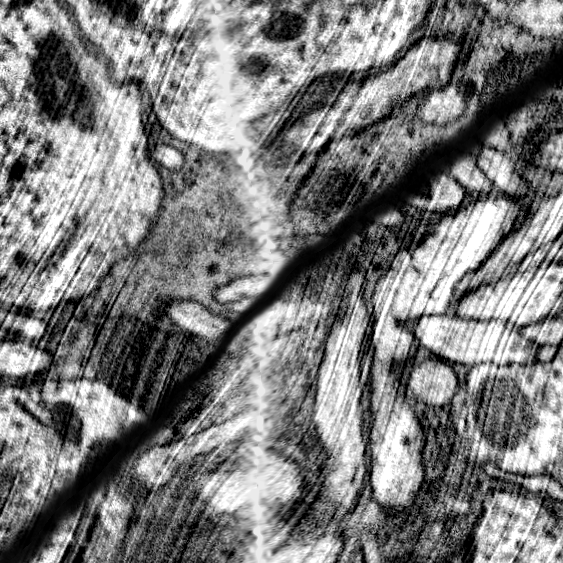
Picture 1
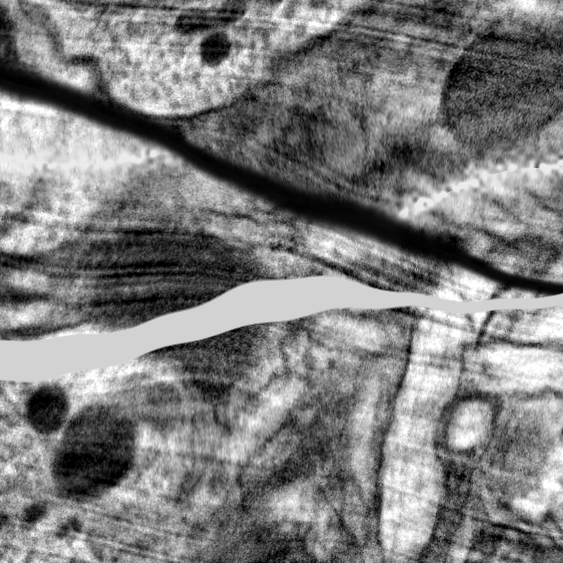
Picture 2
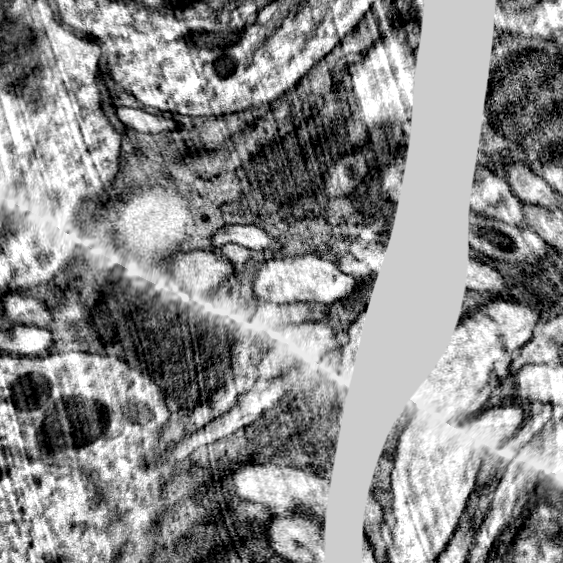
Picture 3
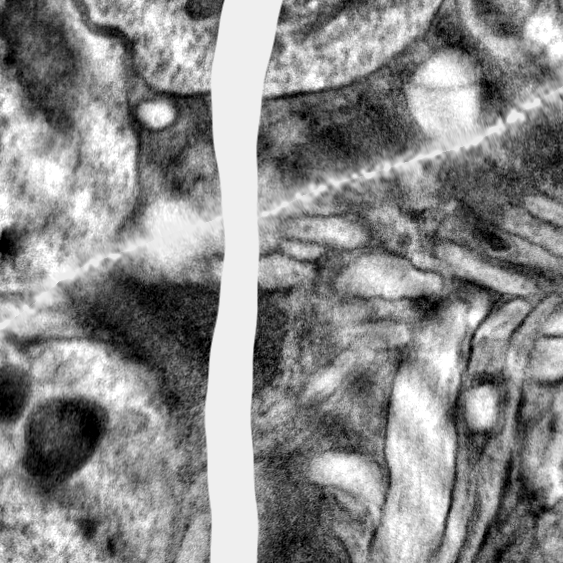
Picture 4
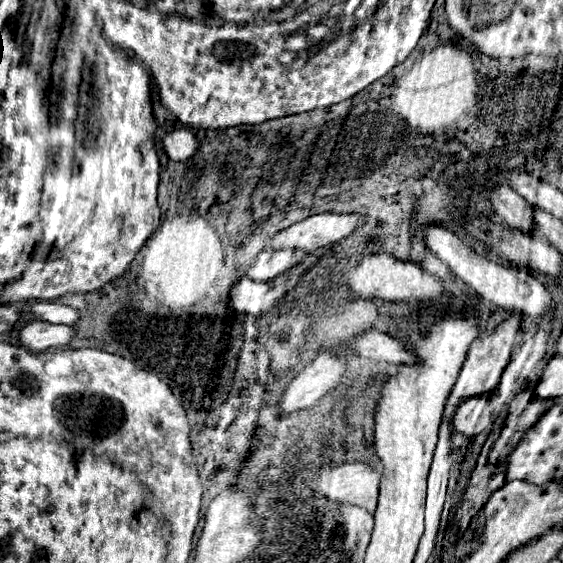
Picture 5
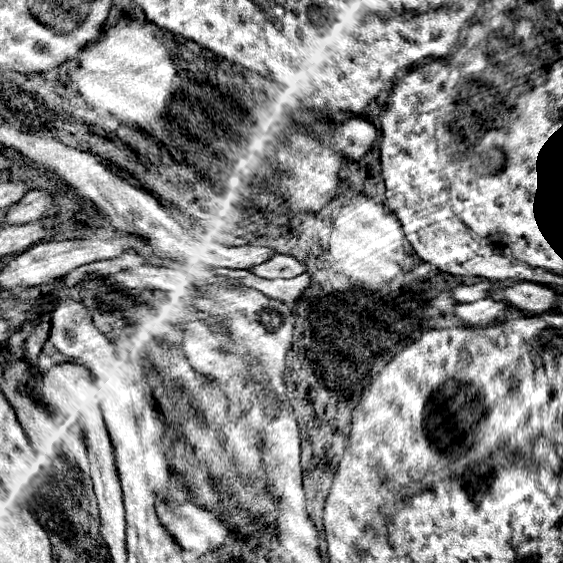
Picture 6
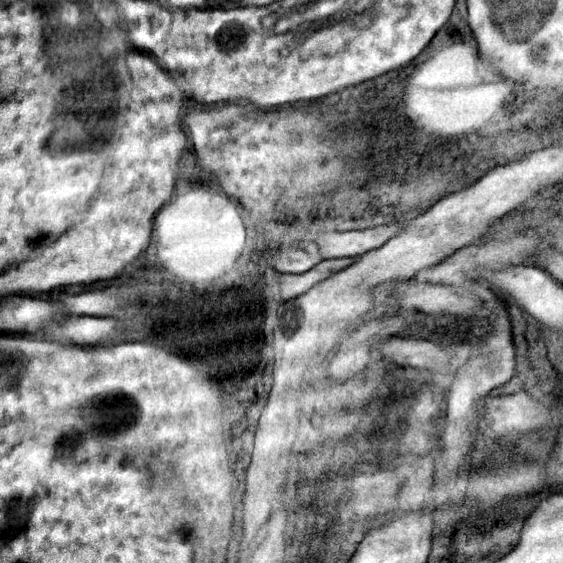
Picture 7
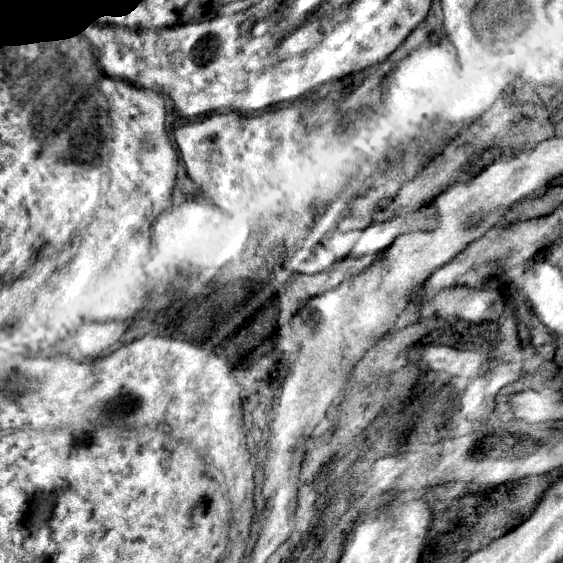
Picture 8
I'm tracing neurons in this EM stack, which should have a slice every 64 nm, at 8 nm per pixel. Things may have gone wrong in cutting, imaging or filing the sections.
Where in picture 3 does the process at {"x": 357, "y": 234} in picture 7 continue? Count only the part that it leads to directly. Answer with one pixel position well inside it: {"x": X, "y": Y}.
{"x": 251, "y": 237}

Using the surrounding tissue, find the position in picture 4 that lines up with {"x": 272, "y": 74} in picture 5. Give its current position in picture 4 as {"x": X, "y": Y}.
{"x": 289, "y": 40}

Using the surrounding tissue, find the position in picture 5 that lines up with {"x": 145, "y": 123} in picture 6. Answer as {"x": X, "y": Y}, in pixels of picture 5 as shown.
{"x": 426, "y": 128}

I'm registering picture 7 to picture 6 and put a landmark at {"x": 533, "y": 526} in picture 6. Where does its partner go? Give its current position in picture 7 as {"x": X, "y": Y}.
{"x": 12, "y": 485}

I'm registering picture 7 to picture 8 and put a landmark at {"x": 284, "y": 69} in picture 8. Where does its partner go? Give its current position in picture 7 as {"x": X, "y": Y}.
{"x": 305, "y": 69}

